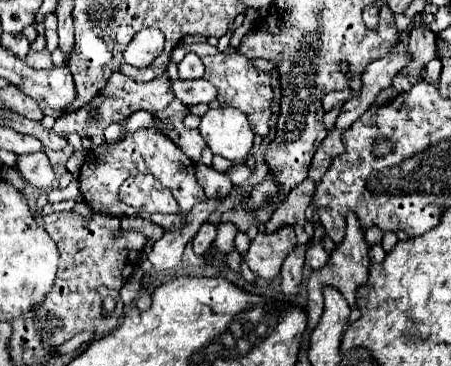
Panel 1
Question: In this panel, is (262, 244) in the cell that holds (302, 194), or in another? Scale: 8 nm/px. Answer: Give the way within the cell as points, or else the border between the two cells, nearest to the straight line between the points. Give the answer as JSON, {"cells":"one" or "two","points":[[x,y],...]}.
{"cells":"two","points":[[265,232],[266,234],[276,233],[277,231],[279,231],[279,229],[288,226],[297,229]]}

